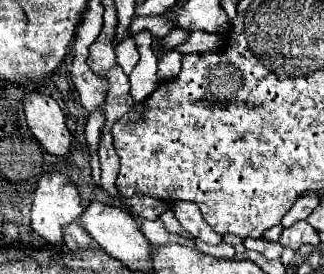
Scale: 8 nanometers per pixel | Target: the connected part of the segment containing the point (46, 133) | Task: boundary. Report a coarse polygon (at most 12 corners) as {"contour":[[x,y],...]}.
{"contour":[[51,95],[23,99],[29,131],[57,157],[67,157],[71,133]]}

